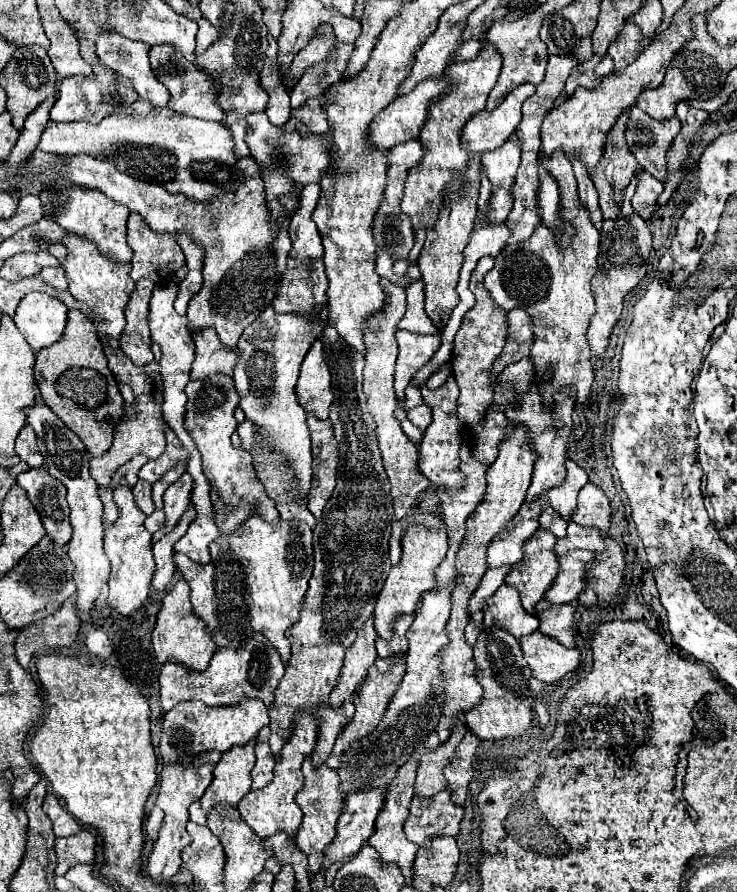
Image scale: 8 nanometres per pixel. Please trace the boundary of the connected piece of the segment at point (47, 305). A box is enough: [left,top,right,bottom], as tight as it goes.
[15,292,67,350]

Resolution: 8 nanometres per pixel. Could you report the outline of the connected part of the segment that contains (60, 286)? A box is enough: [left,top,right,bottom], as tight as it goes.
[37,268,67,290]

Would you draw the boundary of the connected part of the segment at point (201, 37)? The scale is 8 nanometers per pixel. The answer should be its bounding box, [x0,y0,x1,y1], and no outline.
[197,20,217,54]

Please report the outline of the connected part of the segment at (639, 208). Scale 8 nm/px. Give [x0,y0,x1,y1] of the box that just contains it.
[631,170,663,222]

